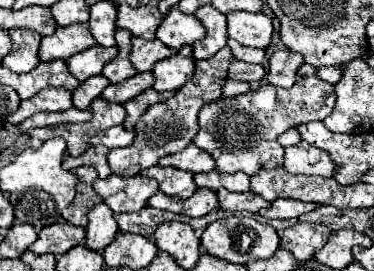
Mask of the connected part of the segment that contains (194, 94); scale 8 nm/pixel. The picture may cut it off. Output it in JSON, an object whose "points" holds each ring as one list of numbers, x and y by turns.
{"points":[[227,46,221,48,209,60,195,60,195,72,185,82,185,86,179,88,173,98,153,104,147,110,147,114,143,114,143,118,139,118,139,122,135,124,135,130,133,130,135,132,133,144,127,148,109,150,107,160,109,160,113,174,125,172,125,176,135,176,143,168,155,166,159,158,181,152,185,146,189,146,199,130,197,114,199,114,201,106,217,102,221,98,221,88,223,88,223,82,227,80,227,66,231,60,233,60,233,54,231,54,231,50,227,50]]}

